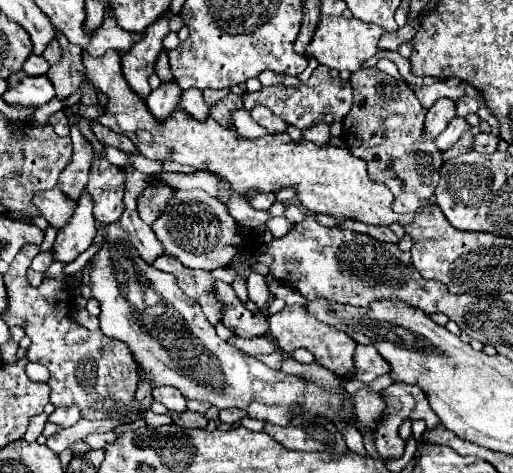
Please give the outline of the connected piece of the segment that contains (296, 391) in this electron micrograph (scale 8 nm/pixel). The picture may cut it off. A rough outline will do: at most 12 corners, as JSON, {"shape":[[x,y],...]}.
{"shape":[[122,226],[90,258],[100,330],[146,380],[288,426],[296,404],[374,436],[382,392],[272,370],[218,338]]}

